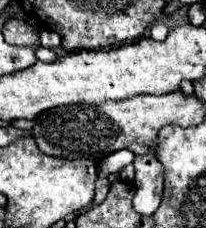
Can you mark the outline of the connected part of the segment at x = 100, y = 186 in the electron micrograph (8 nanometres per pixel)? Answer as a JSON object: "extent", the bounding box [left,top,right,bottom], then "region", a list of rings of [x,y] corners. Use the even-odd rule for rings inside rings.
{"extent":[93,178,110,206],"region":[[[98,178],[95,182],[95,196],[93,203],[95,206],[101,204],[105,200],[110,188],[110,182],[107,178]]]}

